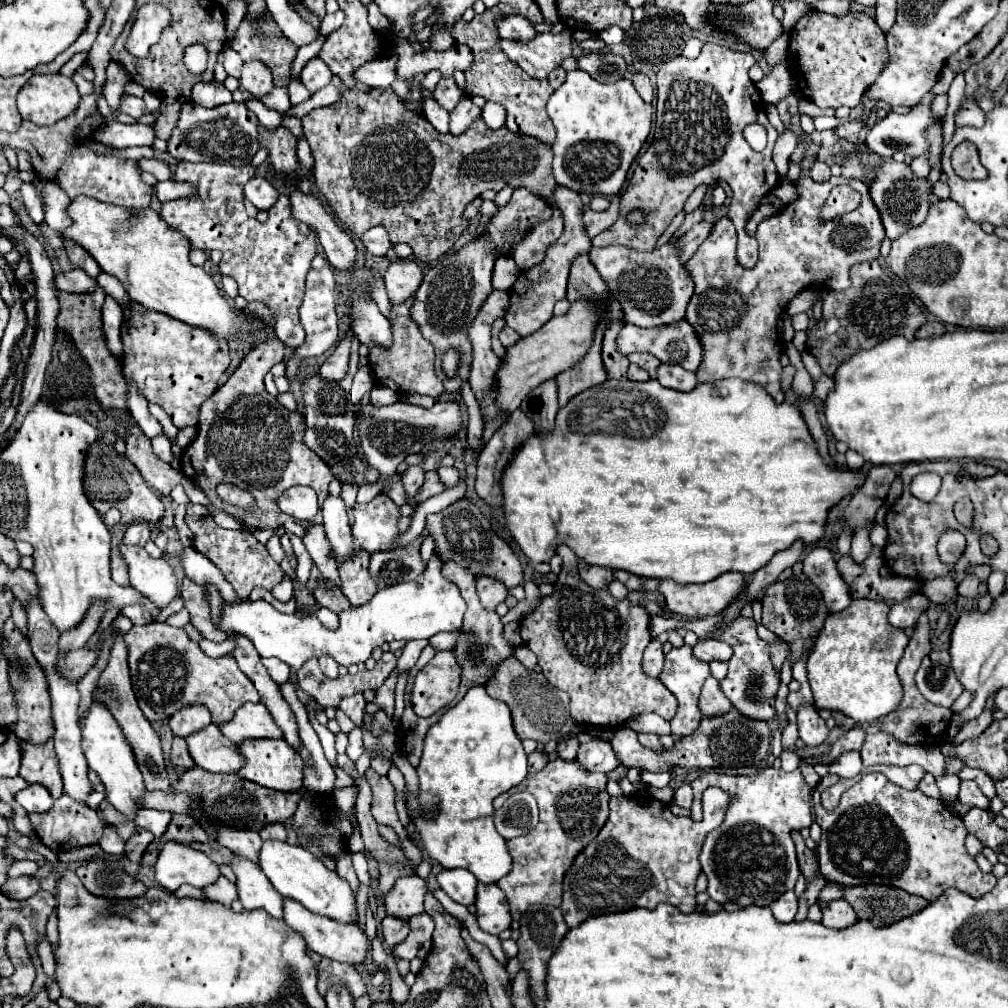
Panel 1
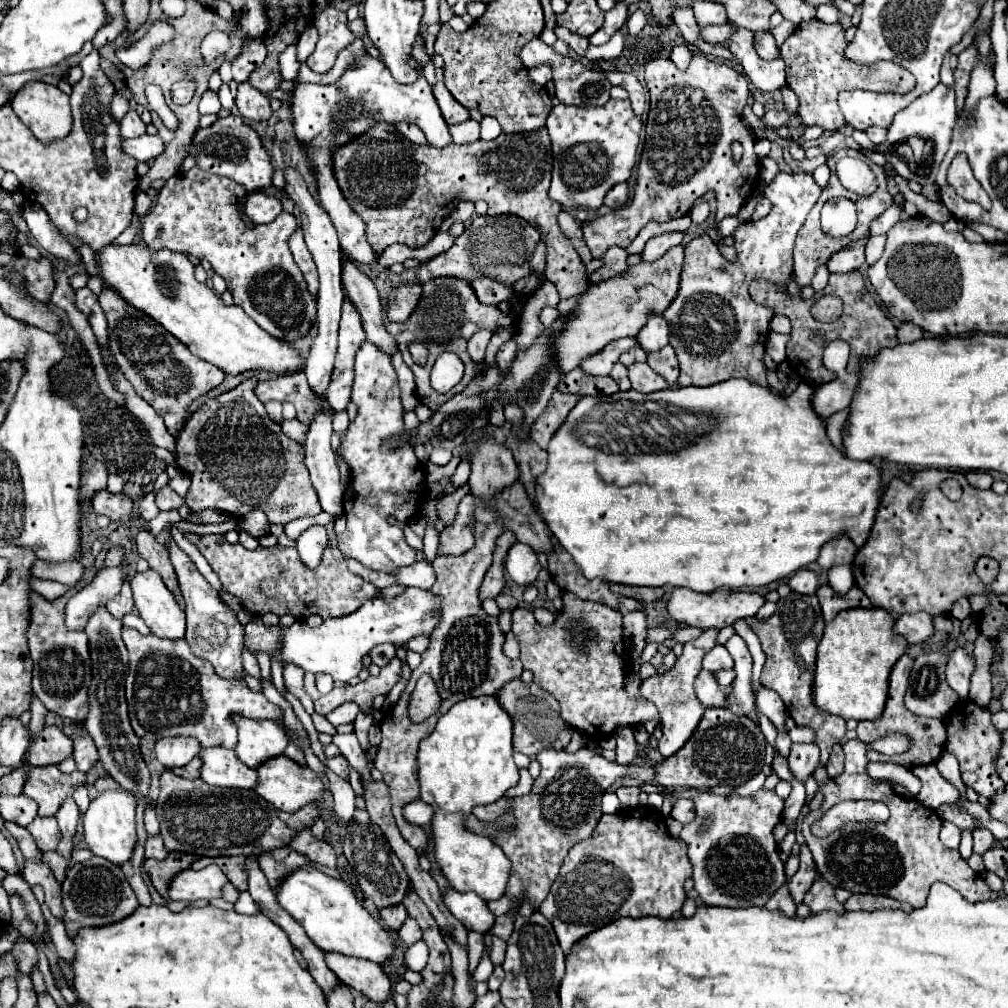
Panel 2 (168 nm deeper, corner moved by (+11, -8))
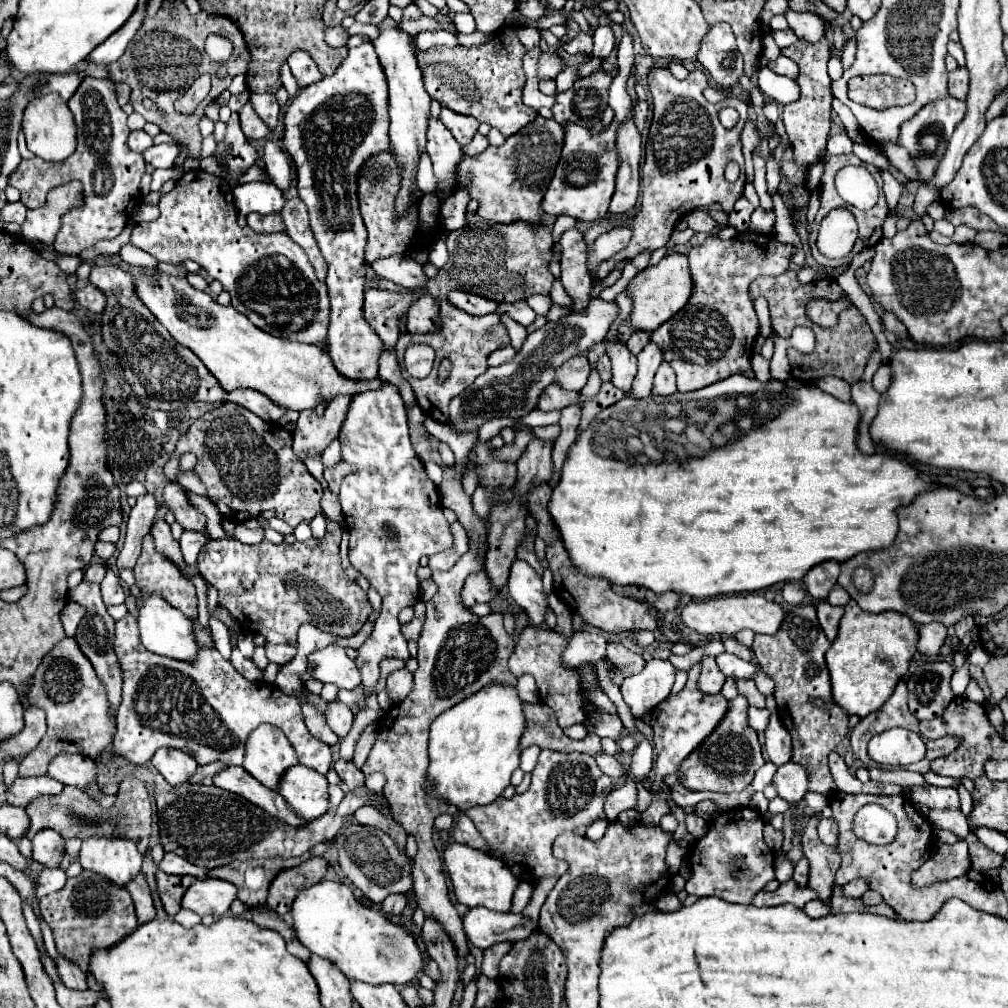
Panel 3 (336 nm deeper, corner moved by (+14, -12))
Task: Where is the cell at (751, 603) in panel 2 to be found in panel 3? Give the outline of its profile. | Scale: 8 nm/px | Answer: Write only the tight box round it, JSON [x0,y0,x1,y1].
[682,594,784,636]

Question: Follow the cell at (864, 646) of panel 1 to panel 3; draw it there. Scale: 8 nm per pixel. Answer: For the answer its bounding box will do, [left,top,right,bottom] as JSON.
[826,600,916,718]

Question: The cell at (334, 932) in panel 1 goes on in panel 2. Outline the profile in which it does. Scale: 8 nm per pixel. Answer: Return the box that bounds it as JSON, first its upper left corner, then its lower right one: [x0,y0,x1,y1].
[325,954,391,1004]

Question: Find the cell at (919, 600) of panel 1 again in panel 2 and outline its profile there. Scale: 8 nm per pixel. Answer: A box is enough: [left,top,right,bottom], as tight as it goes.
[895,612,935,644]

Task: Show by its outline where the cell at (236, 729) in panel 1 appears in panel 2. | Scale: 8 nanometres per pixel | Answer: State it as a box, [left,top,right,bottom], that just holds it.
[233,716,289,768]

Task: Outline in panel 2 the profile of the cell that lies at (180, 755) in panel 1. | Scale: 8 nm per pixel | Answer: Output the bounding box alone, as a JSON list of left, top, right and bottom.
[173,756,201,780]

